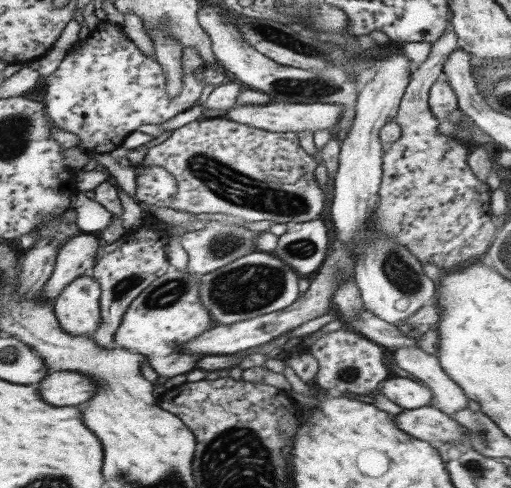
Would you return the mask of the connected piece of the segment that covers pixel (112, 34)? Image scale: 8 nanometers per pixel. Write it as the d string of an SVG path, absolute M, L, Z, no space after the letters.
M99 22L83 43L77 43L63 58L58 68L47 77L46 92L42 102L47 107L49 119L62 130L81 137L78 147L94 155L111 153L121 147L126 137L137 131L141 125L160 125L173 119L179 113L186 112L195 106L203 95L205 85L199 82L199 75L210 65L199 51L185 48L182 57L184 63L184 88L179 97L168 94L168 78L164 67L153 59L143 55L139 47L123 34L122 27L108 22Z

